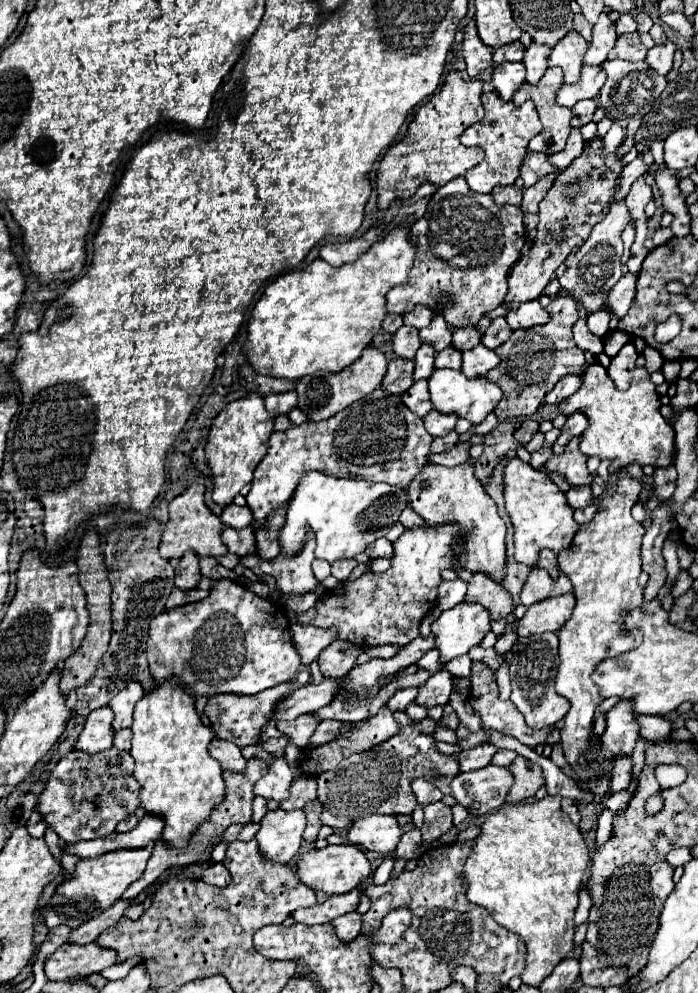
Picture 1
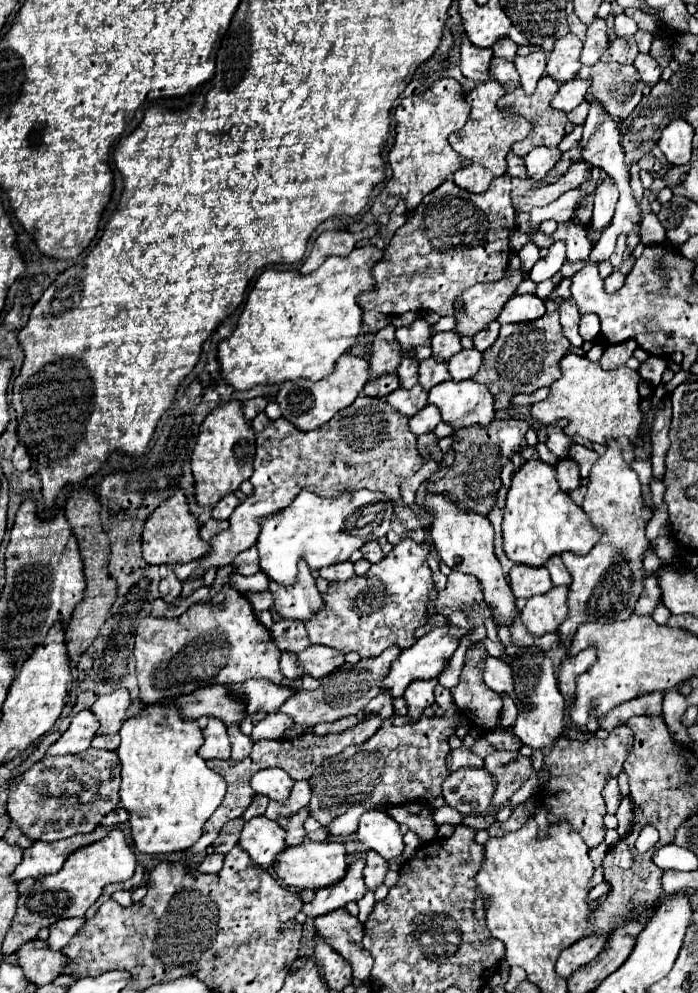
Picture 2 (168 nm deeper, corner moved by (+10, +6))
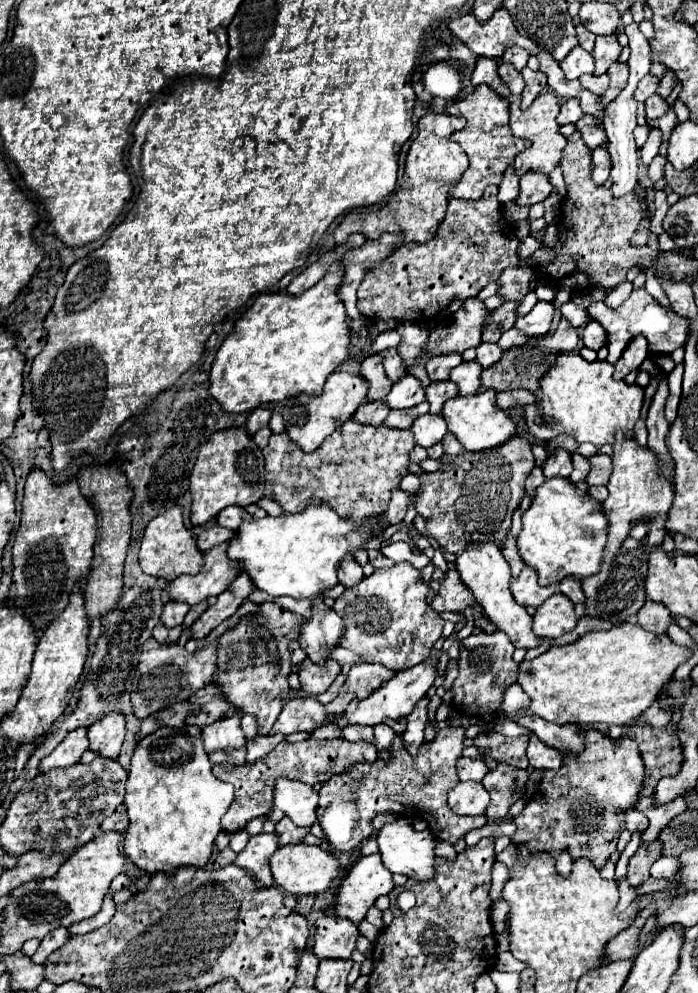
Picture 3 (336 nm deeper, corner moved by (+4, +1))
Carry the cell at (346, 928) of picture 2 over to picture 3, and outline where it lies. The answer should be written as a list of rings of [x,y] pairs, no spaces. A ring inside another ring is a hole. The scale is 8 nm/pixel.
[[[322,915],[316,921],[314,955],[318,959],[350,959],[356,947],[358,927],[334,915]]]

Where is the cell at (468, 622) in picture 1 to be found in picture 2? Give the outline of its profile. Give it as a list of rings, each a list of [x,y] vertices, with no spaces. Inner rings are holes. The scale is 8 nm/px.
[[[450,624],[434,626],[428,634],[424,634],[422,638],[418,638],[418,642],[416,642],[412,648],[402,650],[400,658],[392,664],[390,674],[384,678],[382,690],[390,690],[390,694],[392,694],[394,698],[398,698],[398,696],[404,694],[406,686],[408,686],[412,680],[418,680],[418,678],[422,678],[422,680],[436,678],[436,676],[442,672],[444,664],[446,664],[446,662],[450,660],[450,656],[454,654],[454,650],[458,648],[458,644],[460,644],[460,638],[454,638],[454,636],[450,634]]]

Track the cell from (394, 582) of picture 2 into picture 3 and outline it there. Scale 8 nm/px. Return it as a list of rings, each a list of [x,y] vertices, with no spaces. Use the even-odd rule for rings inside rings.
[[[396,563],[392,569],[376,569],[356,587],[346,589],[334,603],[334,611],[346,623],[342,647],[360,653],[362,661],[382,663],[392,671],[404,671],[428,659],[430,649],[442,637],[444,621],[428,607],[428,585],[420,581],[420,571],[410,563]]]

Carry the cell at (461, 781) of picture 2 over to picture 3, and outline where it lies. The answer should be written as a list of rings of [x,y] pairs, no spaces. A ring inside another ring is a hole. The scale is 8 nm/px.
[[[458,783],[448,793],[448,805],[456,815],[484,815],[488,803],[490,795],[482,783]]]

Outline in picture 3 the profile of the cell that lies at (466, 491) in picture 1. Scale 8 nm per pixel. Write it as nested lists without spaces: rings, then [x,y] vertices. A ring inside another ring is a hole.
[[[474,543],[474,545],[470,545],[462,555],[458,555],[456,569],[462,577],[462,583],[466,583],[466,587],[470,587],[476,601],[482,605],[486,617],[500,631],[504,631],[508,635],[508,639],[512,641],[514,647],[532,649],[532,647],[540,645],[540,639],[532,631],[532,617],[528,615],[526,607],[522,607],[514,601],[514,597],[510,593],[510,581],[512,581],[510,567],[508,567],[502,551],[494,543]]]

